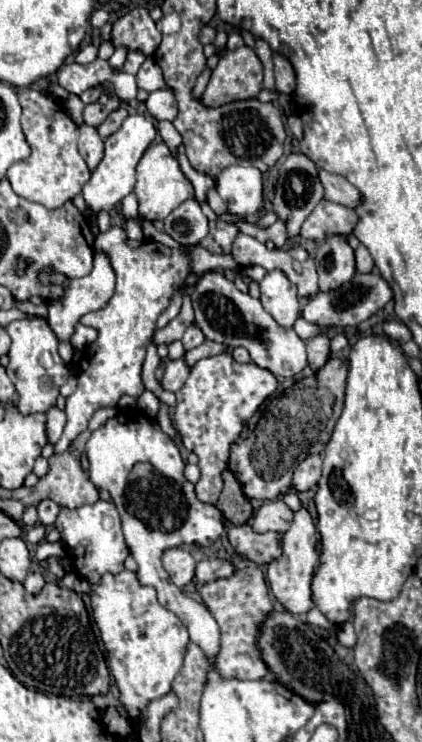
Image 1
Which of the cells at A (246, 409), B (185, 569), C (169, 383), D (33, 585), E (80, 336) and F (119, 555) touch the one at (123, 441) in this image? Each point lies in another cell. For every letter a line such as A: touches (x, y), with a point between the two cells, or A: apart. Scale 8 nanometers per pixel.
A: touches (199, 498)
B: touches (165, 568)
C: apart
D: apart
E: apart
F: touches (121, 526)

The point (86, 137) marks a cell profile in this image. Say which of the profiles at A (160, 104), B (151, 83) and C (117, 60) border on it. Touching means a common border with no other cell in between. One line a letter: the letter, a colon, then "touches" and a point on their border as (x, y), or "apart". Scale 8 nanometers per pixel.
A: apart
B: apart
C: apart

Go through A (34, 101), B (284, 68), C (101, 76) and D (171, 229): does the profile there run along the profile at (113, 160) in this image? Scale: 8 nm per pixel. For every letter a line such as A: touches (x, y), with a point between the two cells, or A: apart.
A: touches (85, 182)
B: apart
C: apart
D: apart

